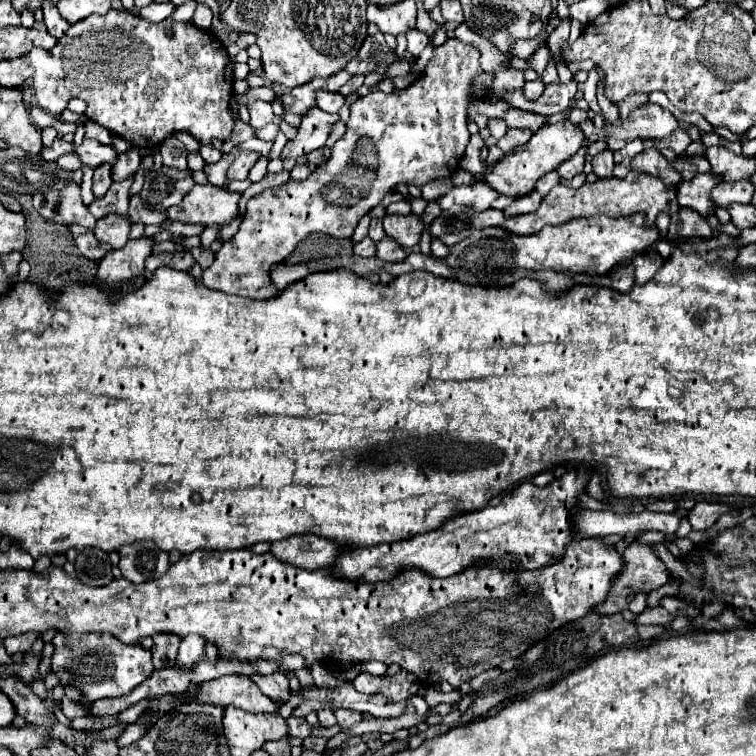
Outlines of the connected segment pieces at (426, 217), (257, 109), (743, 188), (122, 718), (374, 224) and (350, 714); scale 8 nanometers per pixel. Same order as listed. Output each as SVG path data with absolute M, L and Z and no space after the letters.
M436 201L429 202L423 214L421 215L424 223L424 229L428 224L431 224L439 215L441 214L441 209Z
M267 101L249 103L249 113L251 113L249 125L251 125L253 129L261 129L261 127L265 127L267 123L273 121L273 109L271 109L271 103L267 103Z
M749 179L745 181L723 181L711 191L711 199L715 205L727 207L731 203L751 203L751 197L755 193L755 183Z
M143 699L143 701L139 701L137 705L129 707L127 711L123 711L123 713L119 715L119 723L135 723L137 717L141 715L141 711L143 711L147 705L149 705L149 699Z
M377 217L371 219L371 225L369 225L369 237L371 237L375 243L379 243L379 241L385 237L385 233L383 233L383 221L381 221L381 219L377 219Z
M337 709L335 717L337 717L337 723L341 725L341 729L349 729L351 725L355 725L363 719L359 711L351 711L351 709Z

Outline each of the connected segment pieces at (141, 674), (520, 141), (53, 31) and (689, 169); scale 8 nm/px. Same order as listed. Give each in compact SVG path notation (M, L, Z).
M87 633L87 635L77 635L77 637L65 637L65 635L55 635L53 639L53 663L51 663L51 673L57 675L59 685L75 687L81 691L81 701L83 703L93 703L97 699L105 697L121 697L131 693L141 681L145 681L153 673L151 665L151 653L143 649L141 645L123 645L121 641L115 641L109 633Z
M507 129L507 133L497 141L497 147L503 151L503 153L509 153L513 151L515 147L519 145L525 145L529 139L531 139L531 131L529 129Z
M44 1L42 11L44 15L43 22L48 32L56 39L60 39L67 32L70 24L61 17L56 5L51 1Z
M681 155L673 161L673 167L683 173L683 179L691 179L699 173L709 173L711 171L711 163L703 155L693 155L693 157Z

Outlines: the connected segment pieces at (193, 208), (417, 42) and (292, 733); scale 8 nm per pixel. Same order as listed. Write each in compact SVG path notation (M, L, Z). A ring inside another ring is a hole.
M195 185L179 205L167 209L171 221L203 223L203 225L225 225L237 217L239 193L229 193L223 187Z
M413 29L413 31L407 33L407 51L409 51L415 59L421 55L421 51L427 47L427 43L429 43L429 37L427 37L425 33L421 33L421 31L417 31L417 29Z
M289 717L287 723L289 723L289 737L301 737L301 739L305 739L309 735L309 727L307 727L307 721L305 719Z

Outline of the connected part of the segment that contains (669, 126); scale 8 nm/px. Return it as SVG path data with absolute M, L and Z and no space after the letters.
M645 103L643 107L631 111L627 123L617 121L607 129L607 133L615 139L631 141L631 139L667 139L673 131L679 129L677 117L659 107Z

